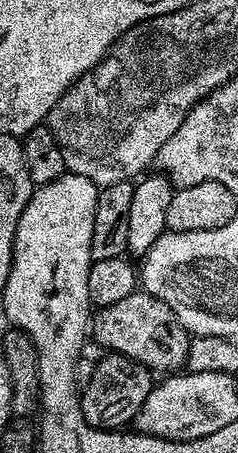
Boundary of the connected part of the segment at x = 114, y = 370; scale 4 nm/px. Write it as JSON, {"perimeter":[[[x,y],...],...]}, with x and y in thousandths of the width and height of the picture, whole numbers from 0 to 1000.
{"perimeter":[[[445,779],[433,786],[433,792],[416,790],[403,799],[387,841],[340,857],[345,909],[370,938],[412,943],[424,951],[487,951],[559,936],[588,894],[605,894],[655,837],[626,812],[563,799],[534,784]]]}

